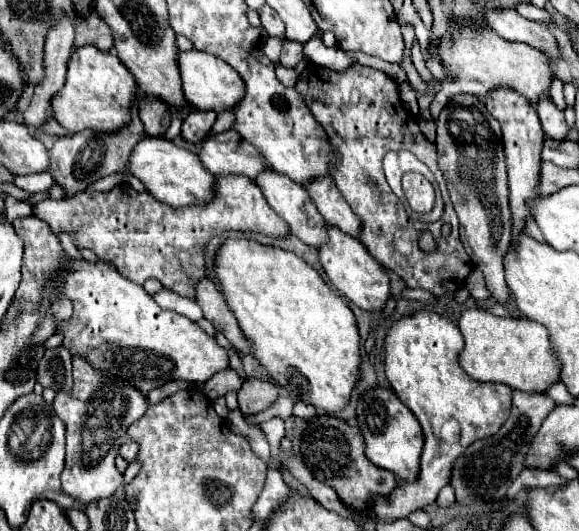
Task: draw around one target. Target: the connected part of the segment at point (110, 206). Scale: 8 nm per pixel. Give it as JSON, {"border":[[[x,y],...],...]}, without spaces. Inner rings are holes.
{"border":[[[223,176],[217,178],[217,196],[209,204],[189,205],[172,208],[164,203],[157,202],[149,192],[135,192],[129,184],[119,184],[109,192],[77,192],[73,198],[65,200],[41,200],[33,206],[33,214],[45,220],[55,234],[67,232],[73,244],[81,248],[91,248],[101,260],[111,262],[121,276],[135,284],[143,284],[147,278],[157,278],[165,288],[177,292],[185,298],[195,298],[193,282],[207,278],[205,266],[205,246],[217,234],[239,230],[239,232],[261,232],[275,238],[289,236],[289,226],[283,218],[275,214],[275,210],[267,204],[261,188],[245,178],[245,176]]]}

